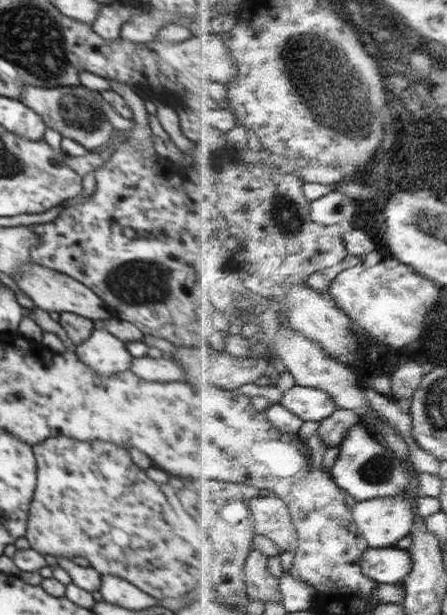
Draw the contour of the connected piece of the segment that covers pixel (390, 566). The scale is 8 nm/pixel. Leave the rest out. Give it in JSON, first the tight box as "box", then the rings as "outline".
{"box":[364,545,414,584],"outline":[[[406,545],[369,547],[364,557],[364,572],[379,583],[401,584],[414,569],[414,557]]]}

